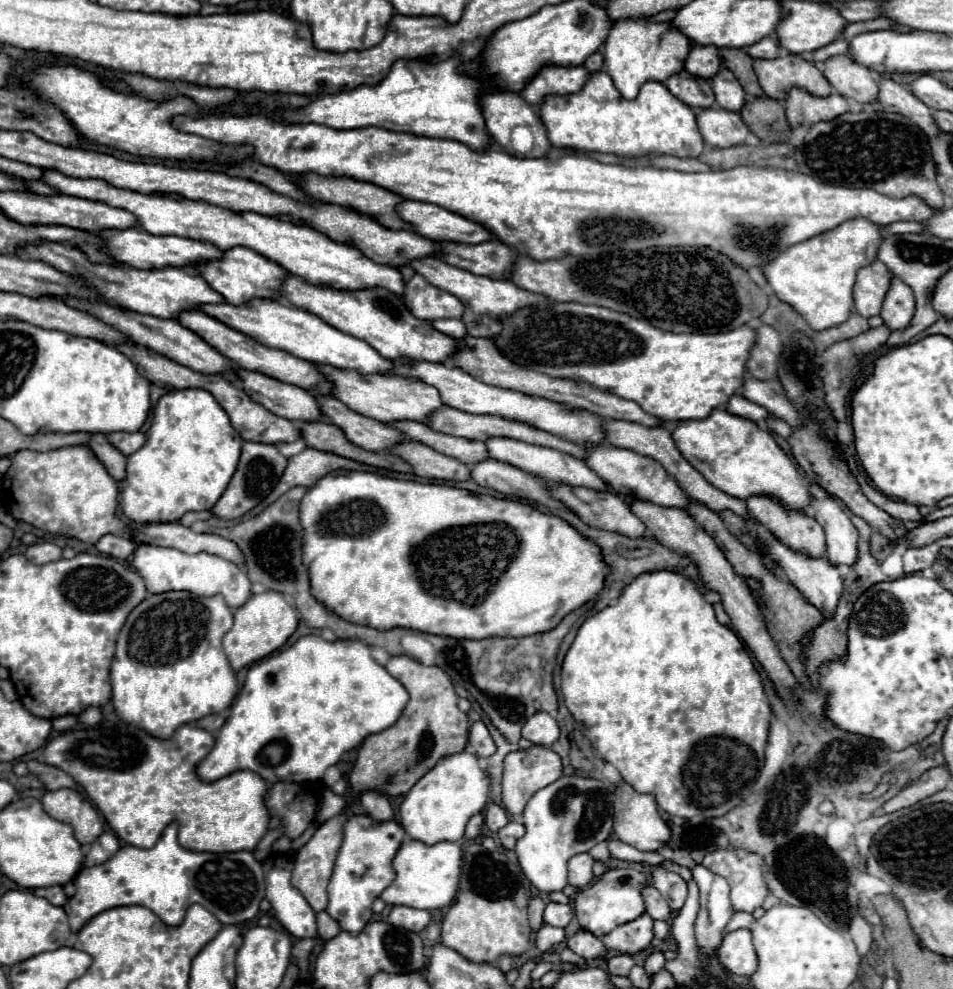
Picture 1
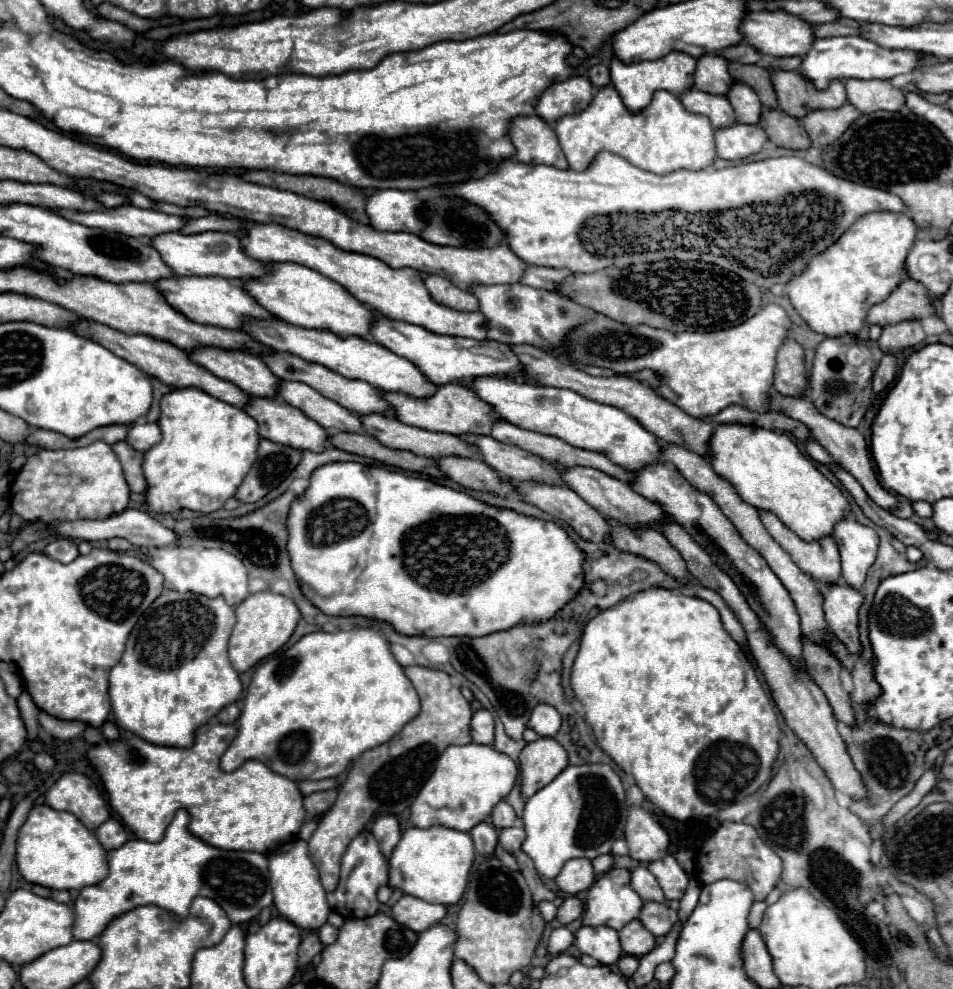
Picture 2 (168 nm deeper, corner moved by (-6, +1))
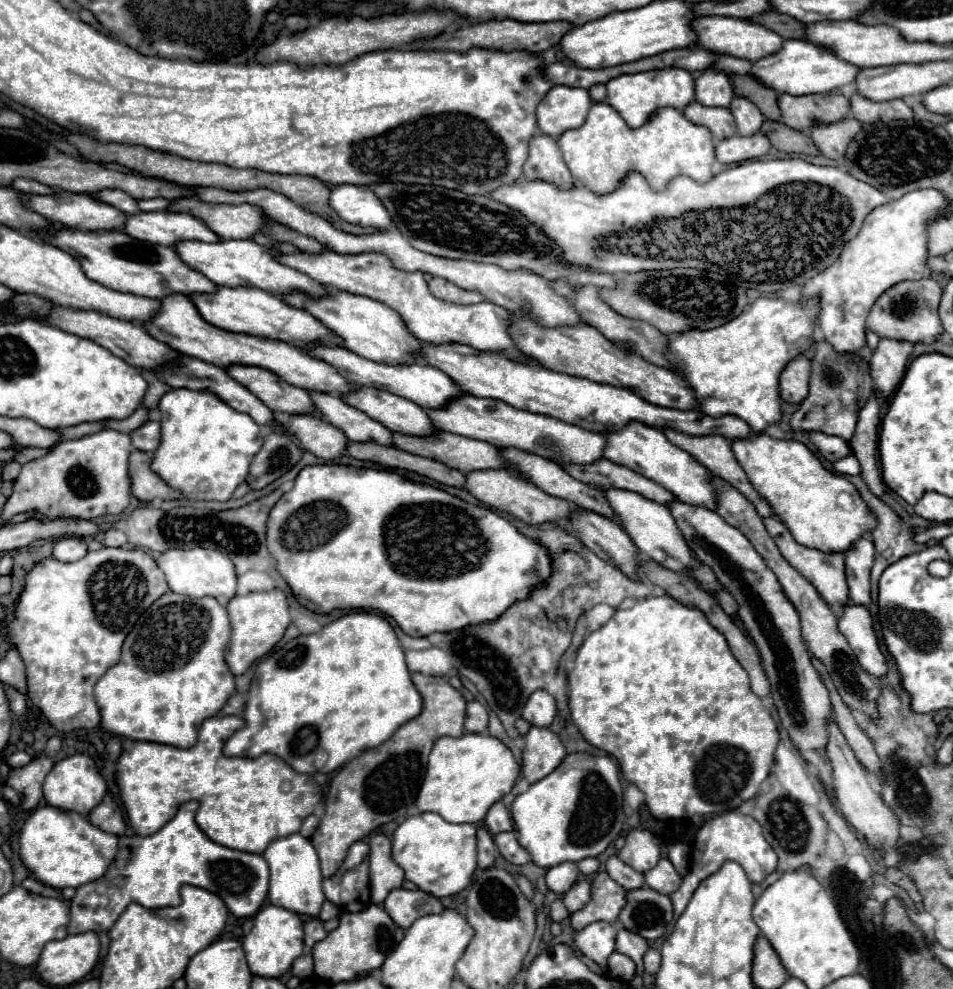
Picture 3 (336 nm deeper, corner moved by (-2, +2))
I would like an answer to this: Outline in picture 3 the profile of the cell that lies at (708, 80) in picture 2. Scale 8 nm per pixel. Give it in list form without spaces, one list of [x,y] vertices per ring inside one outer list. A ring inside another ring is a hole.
[[[707,69],[695,79],[695,99],[709,107],[729,107],[733,99],[733,89],[723,71]]]

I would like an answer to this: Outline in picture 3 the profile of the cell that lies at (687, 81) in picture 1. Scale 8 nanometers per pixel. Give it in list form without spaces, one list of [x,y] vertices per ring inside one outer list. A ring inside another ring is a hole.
[[[691,101],[685,109],[683,115],[697,125],[705,125],[709,127],[709,131],[713,133],[713,137],[719,139],[727,139],[731,135],[737,133],[735,127],[735,119],[731,115],[731,111],[727,107],[705,107],[697,101]]]

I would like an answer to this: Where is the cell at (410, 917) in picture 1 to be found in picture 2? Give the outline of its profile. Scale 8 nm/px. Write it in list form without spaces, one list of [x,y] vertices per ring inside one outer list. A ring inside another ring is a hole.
[[[407,894],[401,896],[391,910],[393,910],[393,918],[401,926],[411,928],[413,932],[423,932],[423,928],[429,928],[431,924],[441,922],[441,918],[447,912],[445,904],[431,904]]]

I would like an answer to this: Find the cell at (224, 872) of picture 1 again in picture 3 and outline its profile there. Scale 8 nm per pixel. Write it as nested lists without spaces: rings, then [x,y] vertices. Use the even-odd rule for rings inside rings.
[[[189,801],[181,805],[175,817],[157,833],[149,837],[119,837],[117,857],[107,873],[97,881],[81,885],[71,899],[71,921],[67,931],[71,935],[85,931],[97,935],[105,933],[131,903],[139,903],[147,909],[175,907],[181,903],[179,891],[183,885],[195,885],[219,895],[235,917],[253,917],[267,899],[267,861],[263,855],[243,853],[213,843],[195,823],[197,809],[199,803]]]

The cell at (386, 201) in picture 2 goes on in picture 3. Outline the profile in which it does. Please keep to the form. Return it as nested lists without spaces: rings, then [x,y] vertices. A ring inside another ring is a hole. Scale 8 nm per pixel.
[[[357,185],[333,187],[329,205],[337,211],[341,219],[349,223],[373,227],[377,231],[387,231],[389,227],[393,227],[391,215],[387,215],[387,209],[383,207],[383,203],[379,203],[379,197],[367,187]]]

